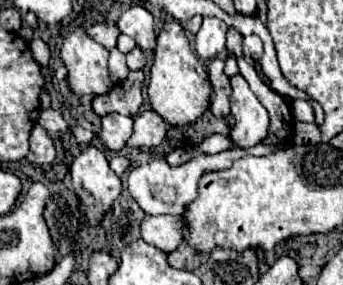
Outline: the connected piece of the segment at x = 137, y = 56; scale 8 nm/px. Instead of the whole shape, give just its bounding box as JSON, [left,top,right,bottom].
[128,48,146,70]

